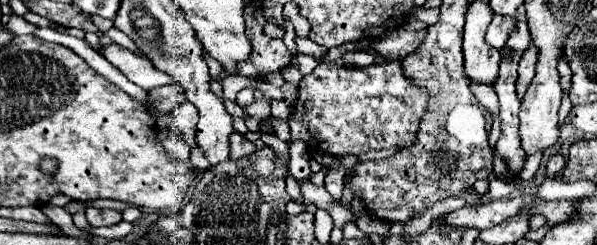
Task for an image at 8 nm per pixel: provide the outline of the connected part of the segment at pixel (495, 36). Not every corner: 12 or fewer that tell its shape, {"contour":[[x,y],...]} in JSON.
{"contour":[[493,18],[485,32],[485,42],[501,50],[509,22]]}

